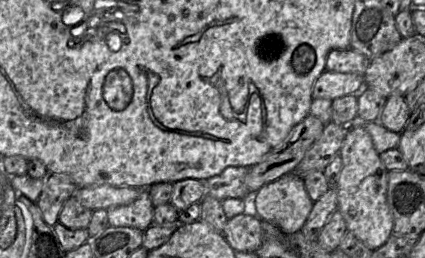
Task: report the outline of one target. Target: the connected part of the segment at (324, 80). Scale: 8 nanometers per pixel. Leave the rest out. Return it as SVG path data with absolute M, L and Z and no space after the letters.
M325 70L313 85L312 97L334 100L353 94L363 87L366 87L364 75Z

